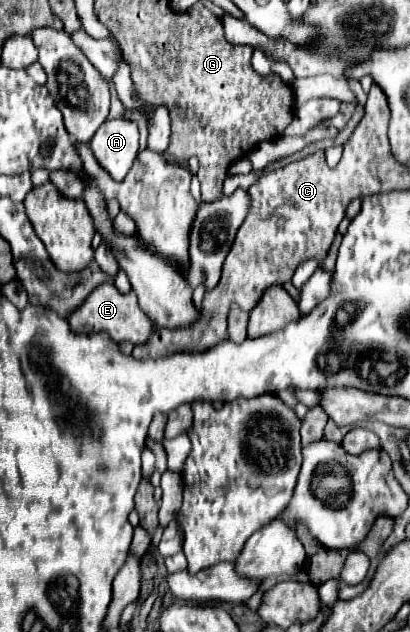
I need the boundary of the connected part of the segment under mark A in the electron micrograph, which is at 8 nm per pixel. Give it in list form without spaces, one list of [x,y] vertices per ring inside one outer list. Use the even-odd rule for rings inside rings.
[[[106,119],[90,139],[90,147],[110,177],[122,181],[138,153],[138,125],[130,119]]]

